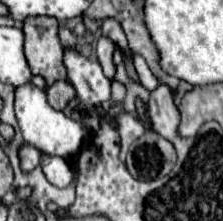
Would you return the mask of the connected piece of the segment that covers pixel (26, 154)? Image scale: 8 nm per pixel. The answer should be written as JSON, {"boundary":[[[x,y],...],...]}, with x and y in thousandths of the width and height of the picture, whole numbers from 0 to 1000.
{"boundary":[[[112,643],[85,661],[85,742],[94,742],[103,778],[157,769],[175,742],[175,715],[184,715],[184,688],[166,670],[148,670],[139,652]]]}

